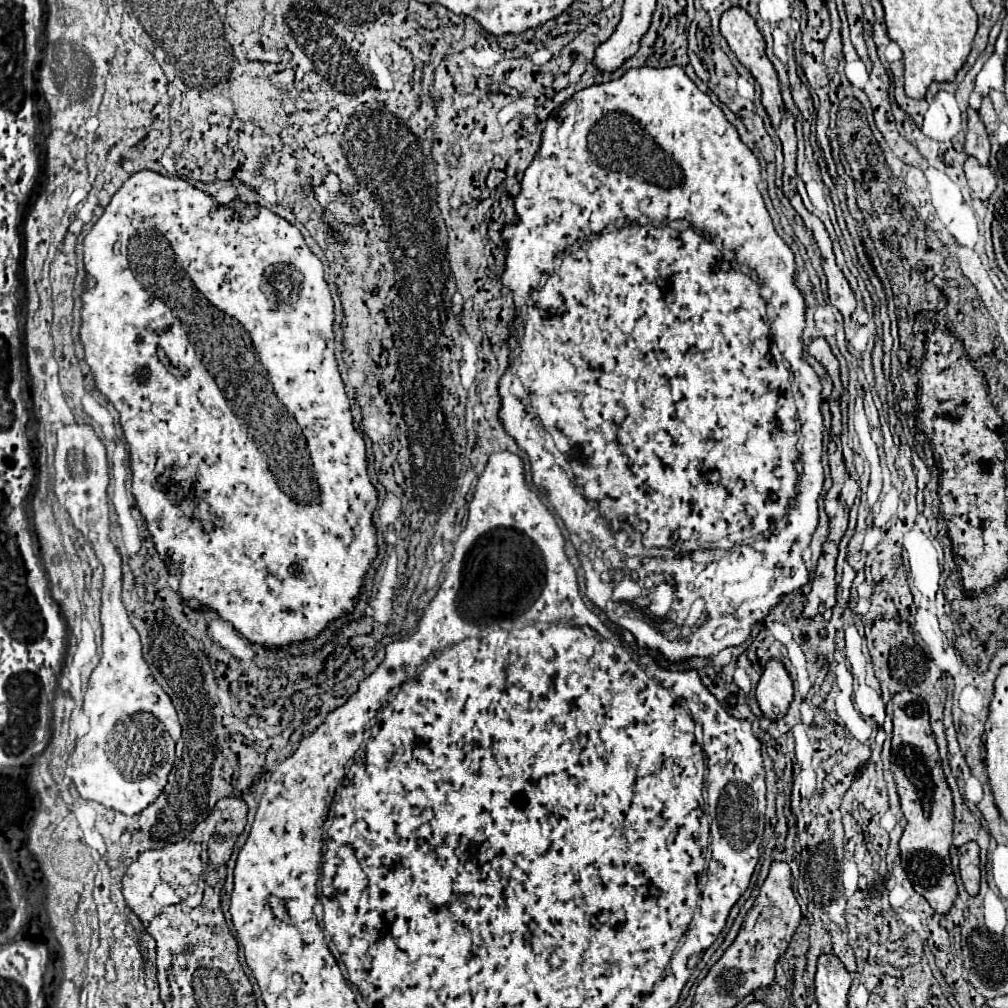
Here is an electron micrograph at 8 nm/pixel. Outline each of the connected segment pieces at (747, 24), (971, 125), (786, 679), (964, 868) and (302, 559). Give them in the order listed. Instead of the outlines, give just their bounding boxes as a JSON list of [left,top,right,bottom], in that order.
[[720,6,796,174],[964,108,990,166],[756,660,792,720],[960,842,980,896],[80,170,378,650]]

